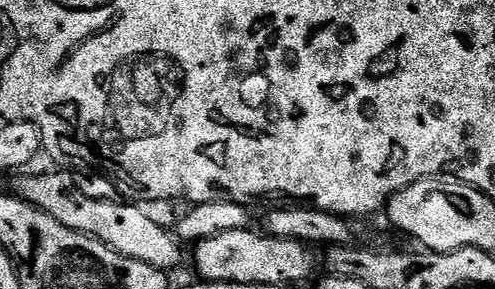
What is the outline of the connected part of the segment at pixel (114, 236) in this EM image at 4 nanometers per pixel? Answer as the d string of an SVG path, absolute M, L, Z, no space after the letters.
M54 171L49 174L33 174L23 175L19 181L18 196L24 201L35 205L41 211L45 211L49 215L53 215L53 219L57 219L57 223L65 223L65 227L69 227L73 231L81 231L85 235L95 237L101 243L110 245L113 251L117 251L121 255L125 255L129 259L137 259L141 263L149 263L153 267L164 271L172 271L183 261L183 249L178 237L170 228L162 229L149 214L146 213L146 208L140 207L135 203L123 201L102 201L99 197L90 197L85 190L79 186L79 181L71 173L61 173Z

